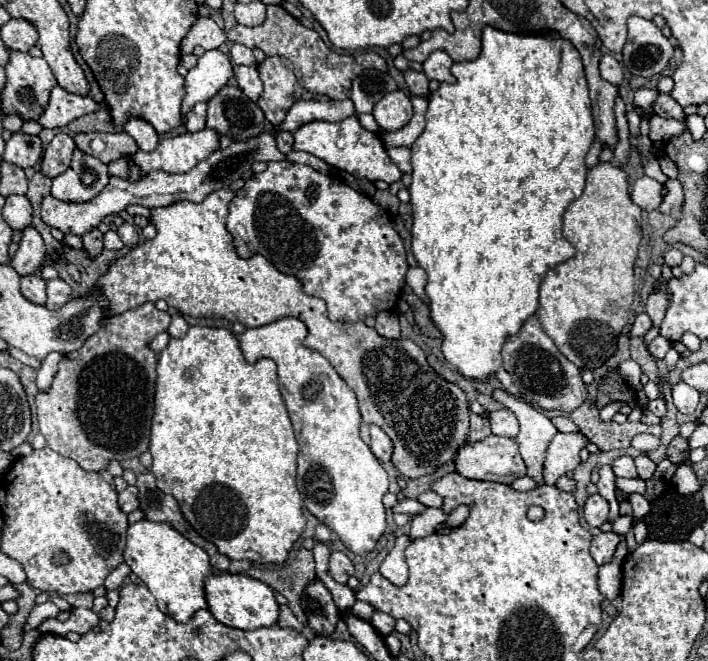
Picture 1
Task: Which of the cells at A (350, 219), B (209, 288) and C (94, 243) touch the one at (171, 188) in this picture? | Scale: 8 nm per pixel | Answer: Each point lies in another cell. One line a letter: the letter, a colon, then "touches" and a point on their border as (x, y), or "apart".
A: touches (276, 160)
B: touches (190, 201)
C: touches (89, 231)

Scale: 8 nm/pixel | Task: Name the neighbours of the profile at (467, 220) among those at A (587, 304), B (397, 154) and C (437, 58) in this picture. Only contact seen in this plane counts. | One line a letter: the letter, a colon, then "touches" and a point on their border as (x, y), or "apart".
A: touches (565, 239)
B: touches (410, 161)
C: touches (453, 75)

